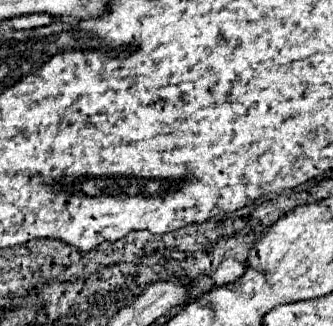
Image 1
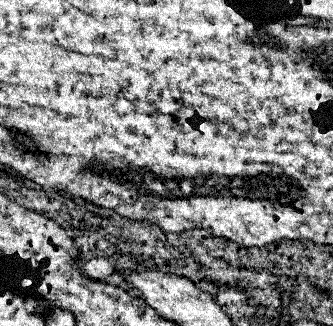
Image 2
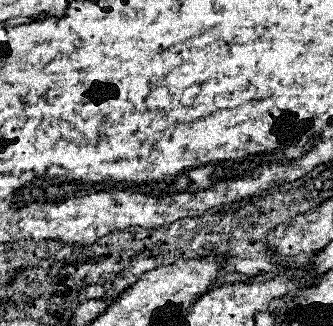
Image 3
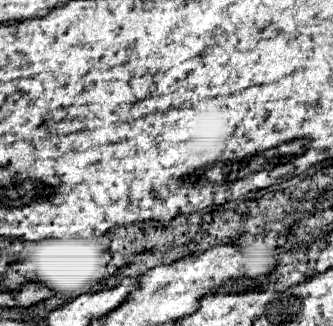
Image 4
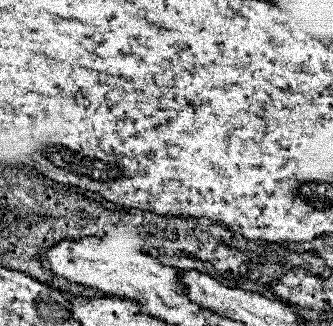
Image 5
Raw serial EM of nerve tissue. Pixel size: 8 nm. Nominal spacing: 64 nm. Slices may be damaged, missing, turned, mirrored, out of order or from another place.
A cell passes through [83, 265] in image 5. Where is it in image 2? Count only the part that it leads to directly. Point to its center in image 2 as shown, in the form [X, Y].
[174, 298]

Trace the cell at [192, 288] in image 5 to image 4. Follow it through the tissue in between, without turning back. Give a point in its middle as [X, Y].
[67, 323]

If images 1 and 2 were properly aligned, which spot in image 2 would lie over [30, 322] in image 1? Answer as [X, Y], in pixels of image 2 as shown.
[302, 322]

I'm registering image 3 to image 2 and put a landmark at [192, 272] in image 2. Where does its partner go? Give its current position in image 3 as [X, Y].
[140, 272]

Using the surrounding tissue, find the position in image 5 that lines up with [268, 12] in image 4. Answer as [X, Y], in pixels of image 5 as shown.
[64, 12]

